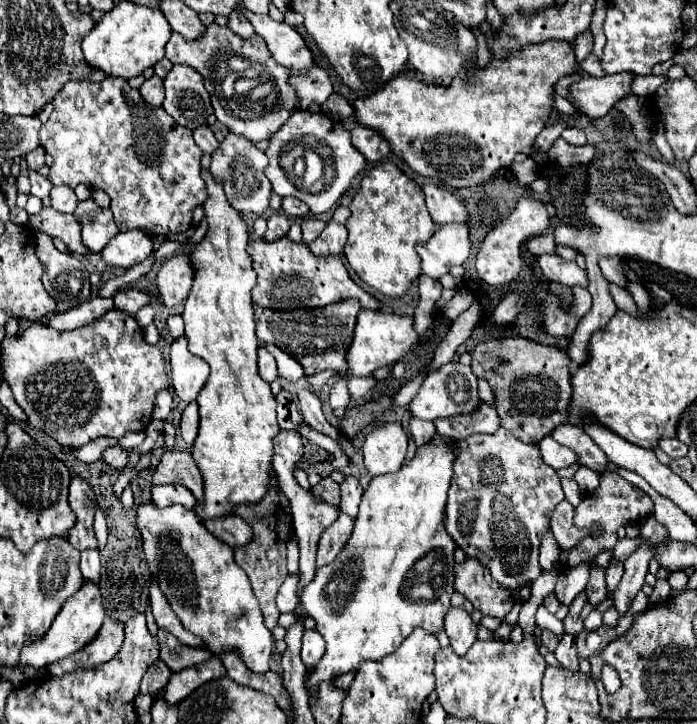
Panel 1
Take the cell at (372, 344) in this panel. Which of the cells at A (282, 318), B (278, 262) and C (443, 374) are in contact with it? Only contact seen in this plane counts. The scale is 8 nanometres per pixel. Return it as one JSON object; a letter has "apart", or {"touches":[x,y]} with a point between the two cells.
{"A":{"touches":[351,342]},"B":{"touches":[370,309]},"C":"apart"}

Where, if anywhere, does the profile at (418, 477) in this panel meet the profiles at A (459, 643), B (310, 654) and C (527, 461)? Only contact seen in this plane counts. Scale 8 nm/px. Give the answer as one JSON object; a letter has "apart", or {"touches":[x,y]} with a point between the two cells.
{"A":{"touches":[444,617]},"B":{"touches":[324,648]},"C":{"touches":[448,489]}}

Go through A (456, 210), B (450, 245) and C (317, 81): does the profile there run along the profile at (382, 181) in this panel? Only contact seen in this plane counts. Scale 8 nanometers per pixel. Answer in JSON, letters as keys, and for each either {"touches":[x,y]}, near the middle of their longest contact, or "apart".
{"A":{"touches":[426,206]},"B":{"touches":[417,250]},"C":"apart"}

